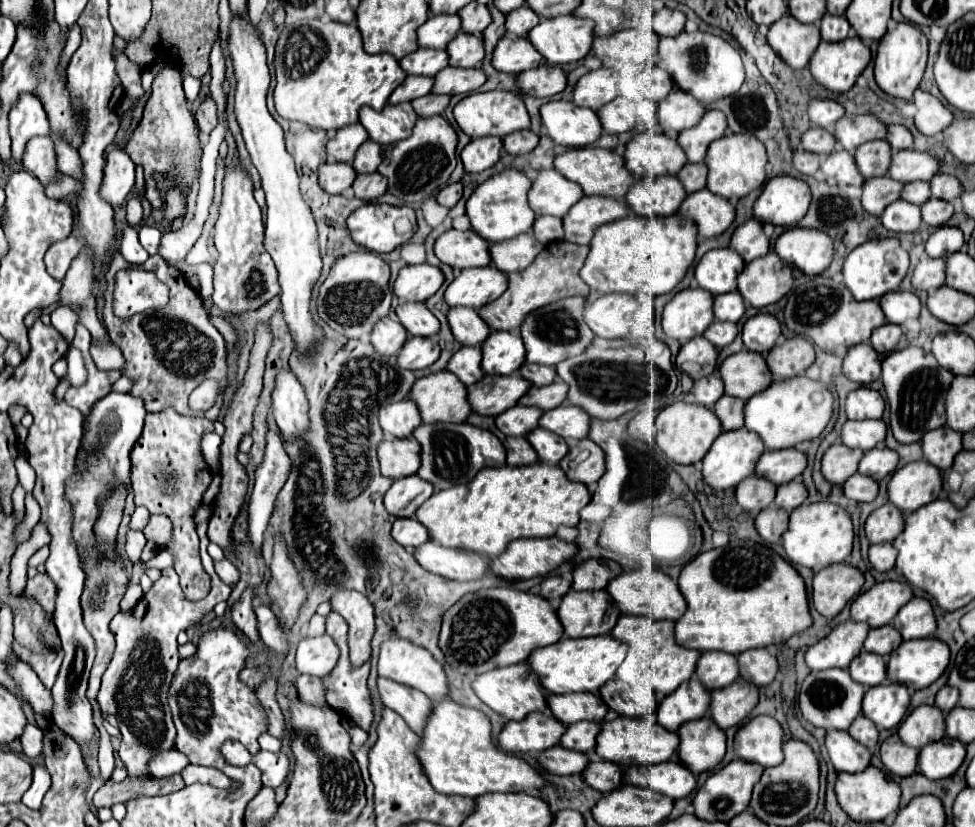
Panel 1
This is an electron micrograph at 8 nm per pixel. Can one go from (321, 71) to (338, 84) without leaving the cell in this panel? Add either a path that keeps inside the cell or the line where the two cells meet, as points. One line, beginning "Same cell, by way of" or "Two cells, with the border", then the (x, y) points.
Same cell, by way of (333, 74)

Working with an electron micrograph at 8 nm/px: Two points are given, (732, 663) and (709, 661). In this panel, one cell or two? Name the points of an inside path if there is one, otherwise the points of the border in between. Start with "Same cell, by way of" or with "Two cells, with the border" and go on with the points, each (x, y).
Same cell, by way of (721, 661)

